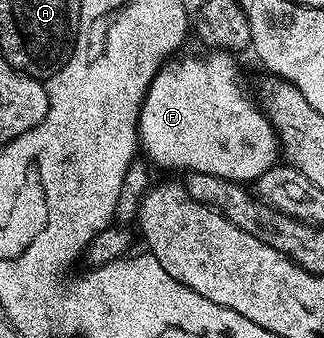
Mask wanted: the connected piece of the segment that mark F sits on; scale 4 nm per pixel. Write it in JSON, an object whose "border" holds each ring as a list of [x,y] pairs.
{"border":[[[225,52],[210,55],[210,58],[170,61],[153,75],[141,106],[141,117],[137,119],[140,149],[145,149],[144,157],[154,167],[166,166],[169,170],[182,172],[197,171],[240,182],[256,181],[274,165],[274,156],[277,156],[276,134],[264,113],[241,95],[237,87],[237,74],[229,59],[232,57]]]}

